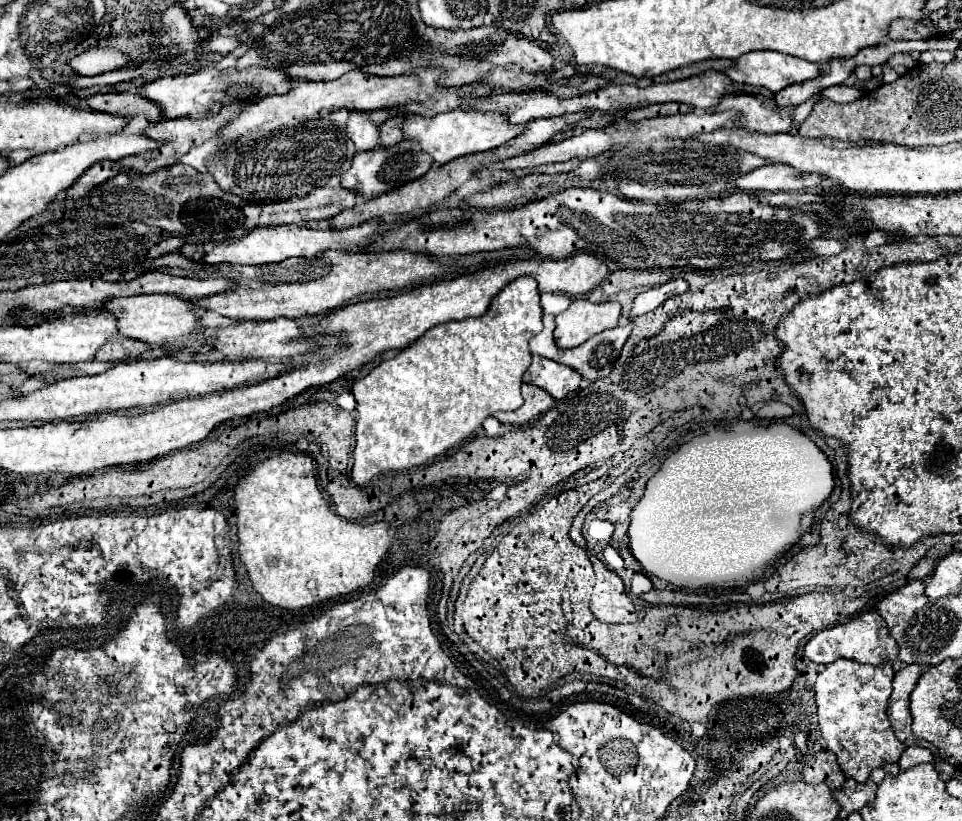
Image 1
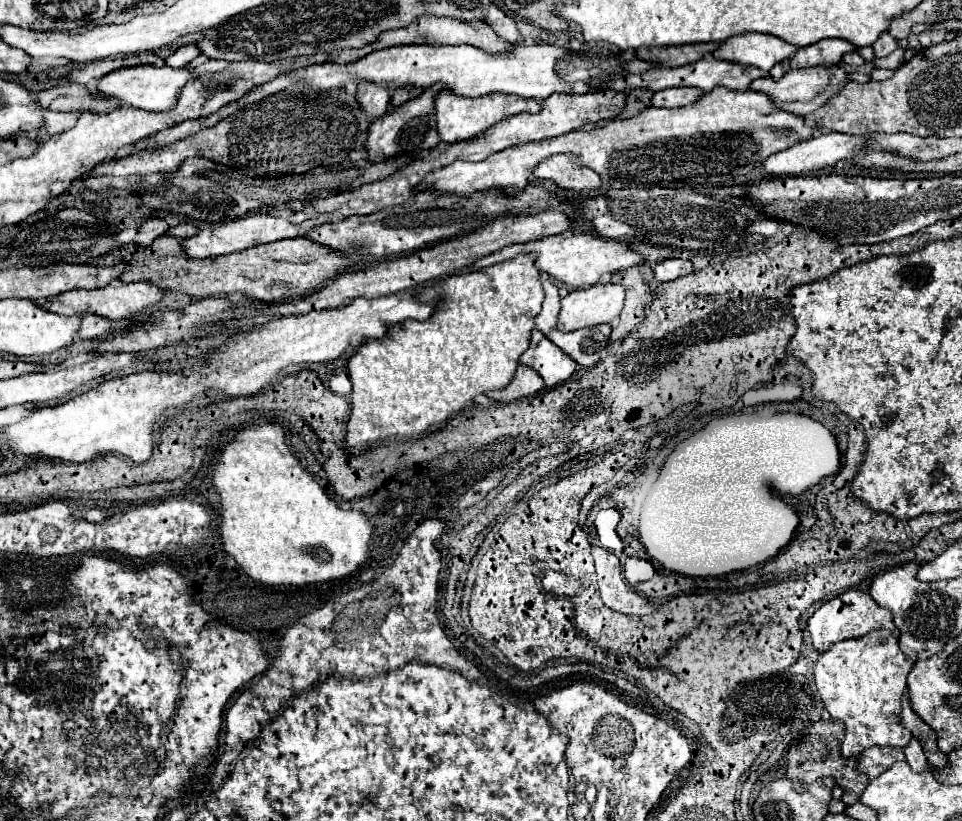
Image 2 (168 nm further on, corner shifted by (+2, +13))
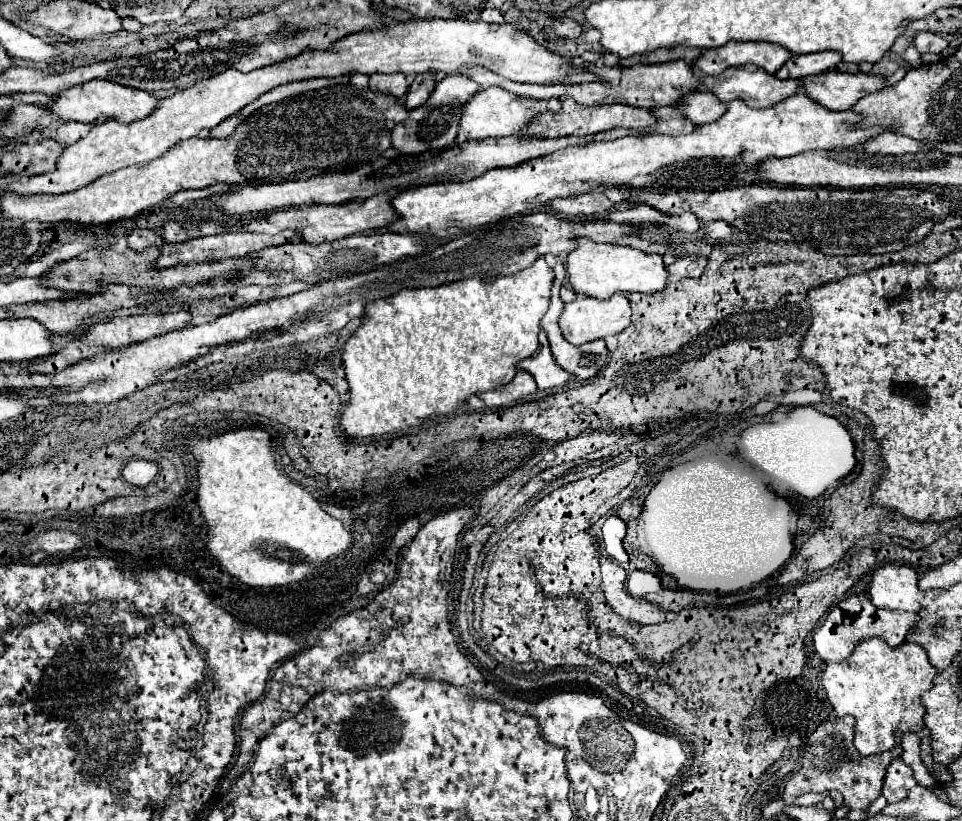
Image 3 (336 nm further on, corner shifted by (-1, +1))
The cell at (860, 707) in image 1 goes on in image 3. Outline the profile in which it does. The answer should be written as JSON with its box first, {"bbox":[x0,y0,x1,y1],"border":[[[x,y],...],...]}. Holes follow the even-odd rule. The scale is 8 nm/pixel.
{"bbox":[821,638,937,756],"border":[[[869,638],[853,650],[853,660],[849,656],[843,662],[829,664],[825,670],[827,670],[827,678],[823,680],[823,676],[821,676],[821,682],[823,682],[823,688],[827,692],[827,698],[833,706],[833,710],[837,712],[839,718],[843,718],[843,716],[855,718],[855,748],[861,756],[893,750],[895,746],[901,744],[903,734],[919,732],[923,728],[925,708],[921,706],[919,696],[925,690],[929,690],[937,670],[929,664],[927,654],[921,646],[905,642],[897,648],[889,648],[889,646],[885,646],[885,640]]]}

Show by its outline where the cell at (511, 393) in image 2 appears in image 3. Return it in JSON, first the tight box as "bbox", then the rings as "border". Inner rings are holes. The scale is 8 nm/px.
{"bbox":[479,372,539,408],"border":[[[517,372],[517,376],[513,378],[513,382],[497,388],[497,390],[489,390],[485,394],[479,394],[479,398],[489,406],[489,408],[511,408],[519,402],[525,402],[527,398],[533,398],[539,392],[535,378],[529,372]]]}

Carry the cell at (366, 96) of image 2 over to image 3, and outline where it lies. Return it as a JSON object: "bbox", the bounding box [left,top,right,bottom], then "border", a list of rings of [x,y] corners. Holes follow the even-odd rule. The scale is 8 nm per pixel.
{"bbox":[369,74,407,100],"border":[[[371,74],[369,90],[389,94],[399,100],[407,92],[407,82],[405,82],[403,74]]]}

